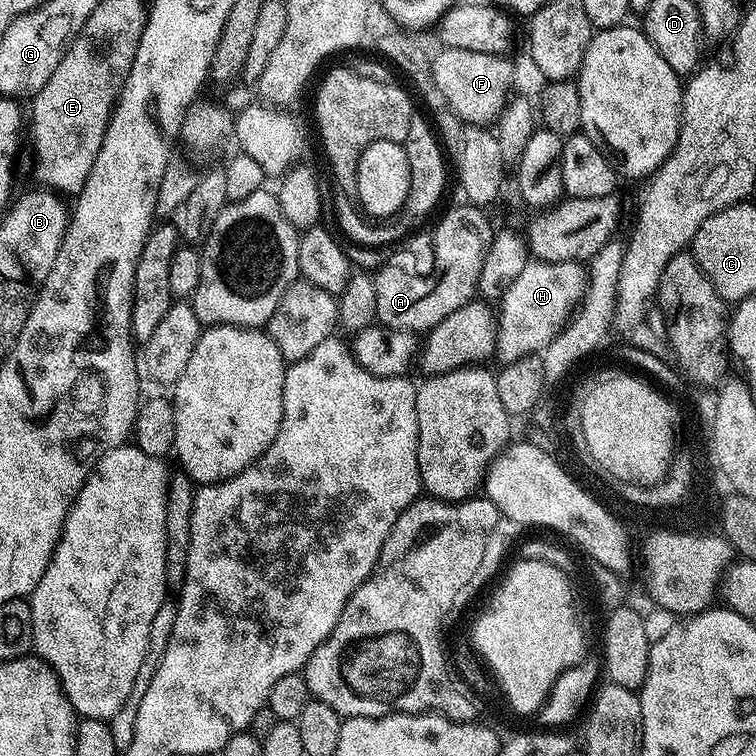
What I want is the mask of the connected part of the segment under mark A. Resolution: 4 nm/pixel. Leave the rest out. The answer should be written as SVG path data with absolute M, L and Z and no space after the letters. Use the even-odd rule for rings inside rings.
M476 206L452 208L440 220L436 233L431 233L432 272L427 276L418 276L406 270L401 276L395 276L390 269L381 267L374 276L374 302L376 303L376 320L383 327L394 330L406 330L417 334L427 333L429 328L438 326L442 318L450 318L454 310L466 306L477 295L482 274L482 262L486 262L486 250L494 235L494 228L488 225L481 209Z

